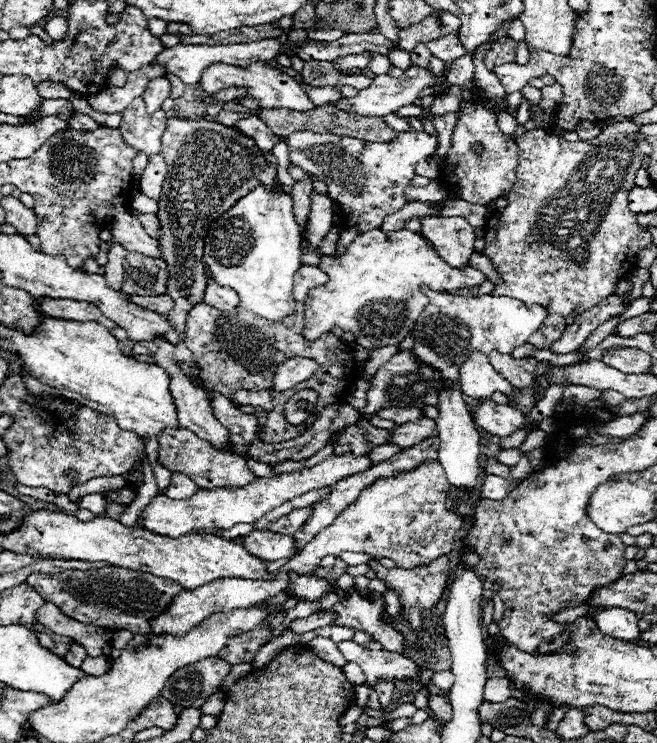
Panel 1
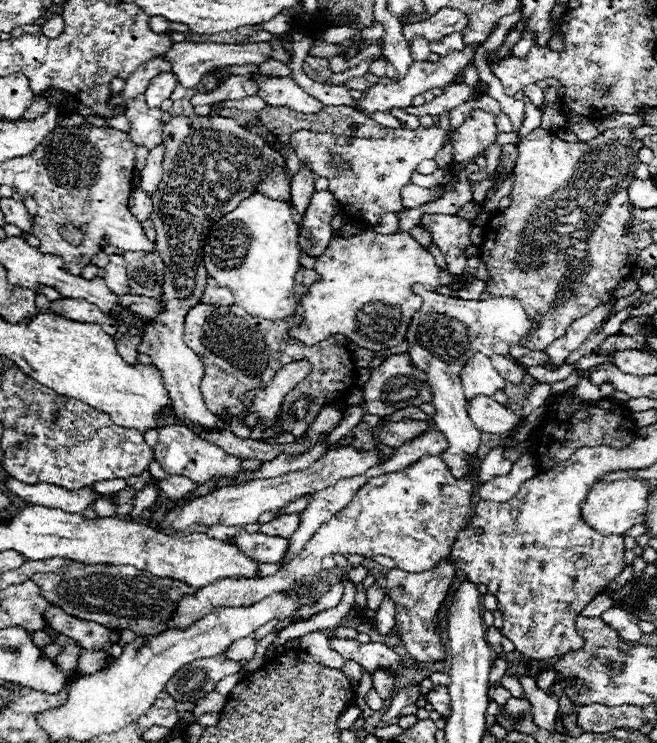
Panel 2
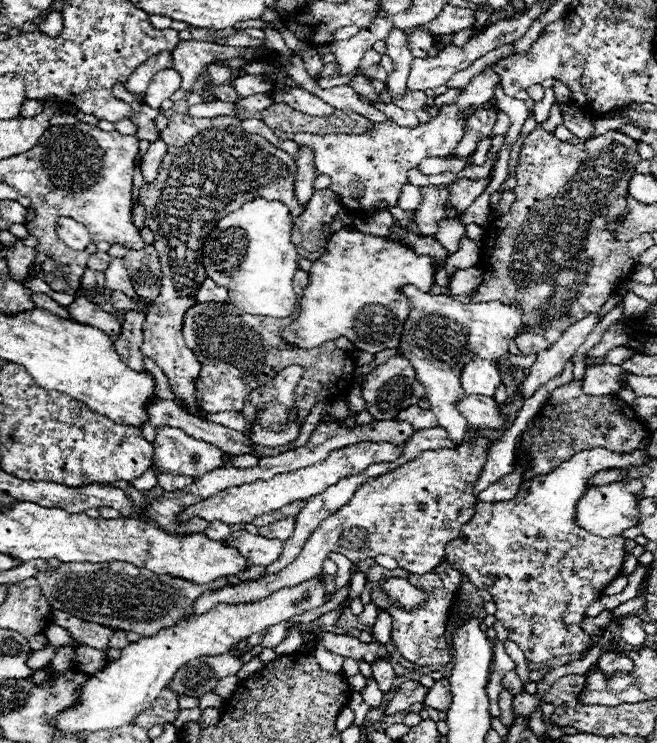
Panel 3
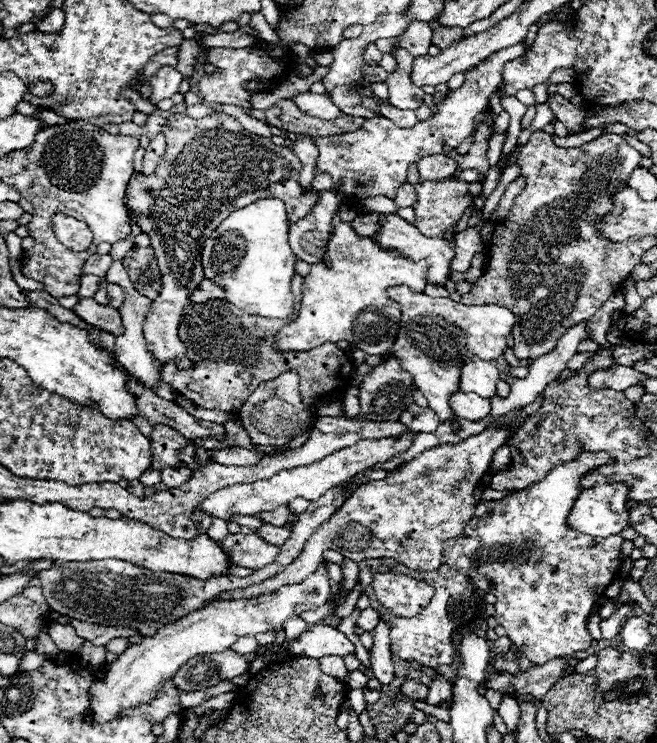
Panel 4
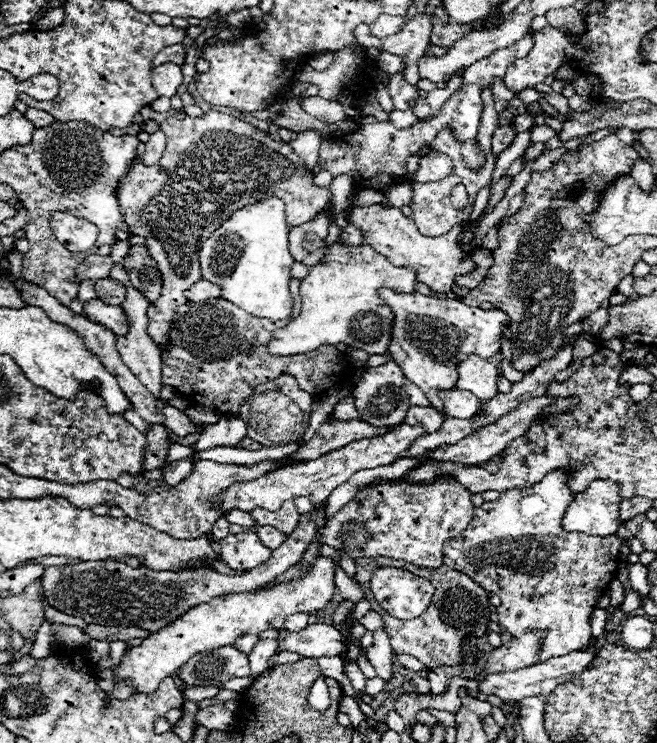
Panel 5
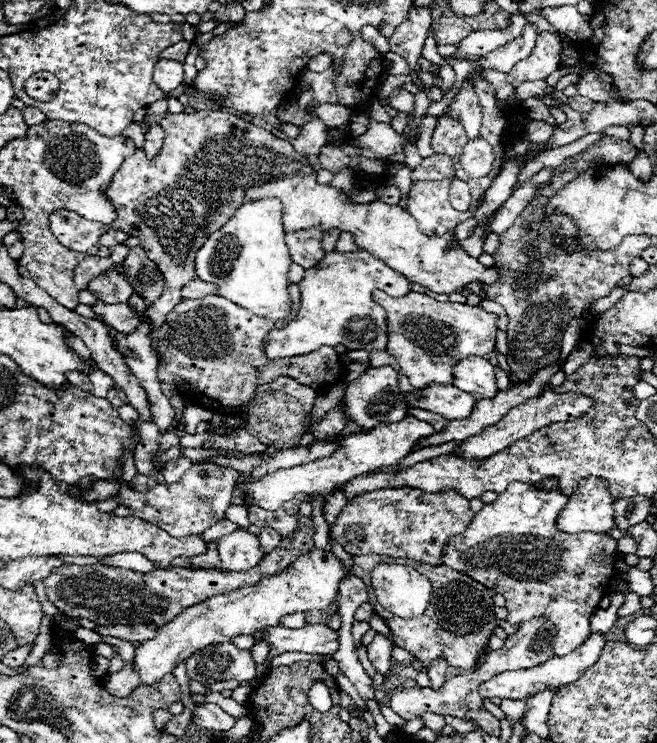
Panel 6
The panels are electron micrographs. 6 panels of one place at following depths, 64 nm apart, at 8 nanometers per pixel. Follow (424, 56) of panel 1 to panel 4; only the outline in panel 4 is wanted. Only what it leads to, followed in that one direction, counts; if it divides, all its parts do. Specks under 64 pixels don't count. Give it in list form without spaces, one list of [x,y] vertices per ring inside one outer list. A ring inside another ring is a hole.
[[[412,22],[406,32],[398,38],[386,38],[386,40],[378,40],[376,48],[380,52],[390,52],[390,48],[394,46],[402,46],[406,48],[412,56],[426,56],[428,48],[432,46],[432,28],[426,22]]]

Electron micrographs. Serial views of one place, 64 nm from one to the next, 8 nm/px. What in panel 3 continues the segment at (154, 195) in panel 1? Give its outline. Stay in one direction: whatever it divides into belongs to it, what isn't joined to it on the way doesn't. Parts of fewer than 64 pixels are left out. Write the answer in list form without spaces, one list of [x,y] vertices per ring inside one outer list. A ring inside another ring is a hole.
[[[160,138],[150,144],[150,148],[148,148],[148,152],[144,154],[142,164],[140,164],[140,170],[142,170],[142,176],[144,176],[144,184],[154,182],[154,178],[158,176],[160,162],[162,162],[164,154],[166,154],[166,144],[164,144]]]

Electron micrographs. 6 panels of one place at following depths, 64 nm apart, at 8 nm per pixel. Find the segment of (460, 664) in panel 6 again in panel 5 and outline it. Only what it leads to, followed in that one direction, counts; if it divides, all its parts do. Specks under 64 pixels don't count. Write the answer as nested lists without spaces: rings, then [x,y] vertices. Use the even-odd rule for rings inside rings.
[[[376,556],[376,558],[358,558],[356,560],[356,580],[362,584],[362,590],[366,592],[366,598],[372,600],[372,592],[368,590],[370,584],[370,576],[374,572],[374,568],[406,568],[412,574],[418,574],[420,578],[426,578],[432,582],[434,586],[434,598],[428,606],[428,610],[414,618],[414,620],[398,620],[390,614],[386,614],[386,610],[382,610],[378,604],[372,604],[372,610],[378,612],[386,624],[386,632],[390,636],[392,642],[392,650],[394,654],[410,654],[414,658],[418,658],[424,666],[428,668],[436,668],[436,666],[456,666],[464,660],[460,642],[466,636],[482,636],[488,630],[488,622],[490,622],[490,600],[488,600],[488,592],[482,590],[470,576],[452,570],[448,566],[440,566],[438,570],[430,570],[430,568],[416,568],[410,566],[410,563],[403,560],[392,560],[392,558]]]

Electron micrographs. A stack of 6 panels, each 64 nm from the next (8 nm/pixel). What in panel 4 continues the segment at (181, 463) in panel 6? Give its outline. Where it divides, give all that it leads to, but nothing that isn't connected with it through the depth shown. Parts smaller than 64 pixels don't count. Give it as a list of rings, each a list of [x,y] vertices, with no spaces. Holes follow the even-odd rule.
[[[182,466],[182,468],[166,468],[166,470],[162,470],[160,472],[160,478],[162,478],[162,484],[170,490],[170,488],[178,488],[178,486],[182,486],[184,482],[188,482],[190,480],[190,476],[192,476],[192,472],[186,468],[186,466]]]

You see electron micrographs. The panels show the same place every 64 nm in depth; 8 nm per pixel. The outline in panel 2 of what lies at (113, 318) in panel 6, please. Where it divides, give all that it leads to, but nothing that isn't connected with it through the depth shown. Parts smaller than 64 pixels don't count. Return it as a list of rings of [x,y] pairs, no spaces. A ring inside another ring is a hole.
[[[78,298],[78,300],[54,300],[50,302],[50,312],[52,314],[58,314],[58,316],[64,316],[68,320],[76,320],[76,322],[94,322],[94,324],[100,324],[106,334],[114,336],[116,330],[118,330],[118,322],[114,322],[110,316],[106,316],[102,310],[98,310],[98,306]]]

